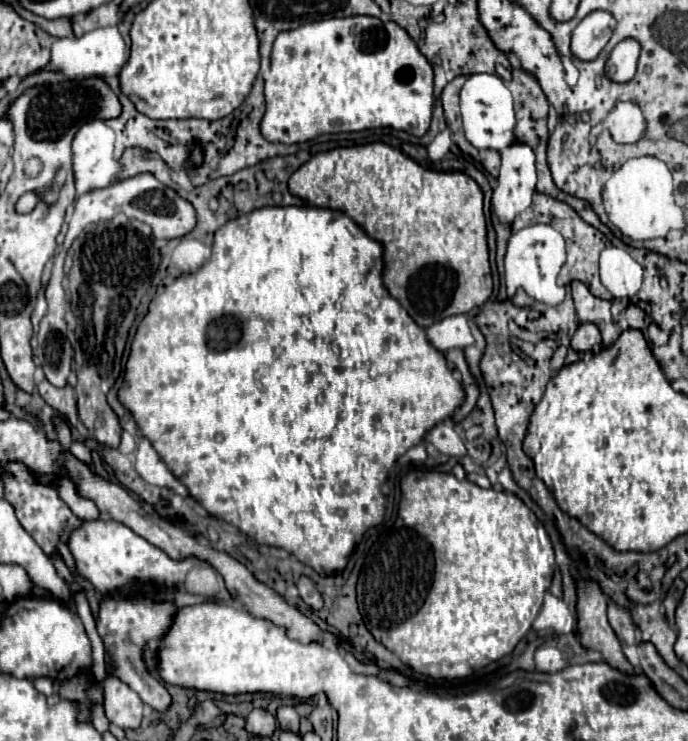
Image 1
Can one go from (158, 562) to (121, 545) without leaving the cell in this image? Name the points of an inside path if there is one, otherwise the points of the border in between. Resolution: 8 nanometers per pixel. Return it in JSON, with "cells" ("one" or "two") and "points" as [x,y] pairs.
{"cells":"one","points":[[124,562]]}

